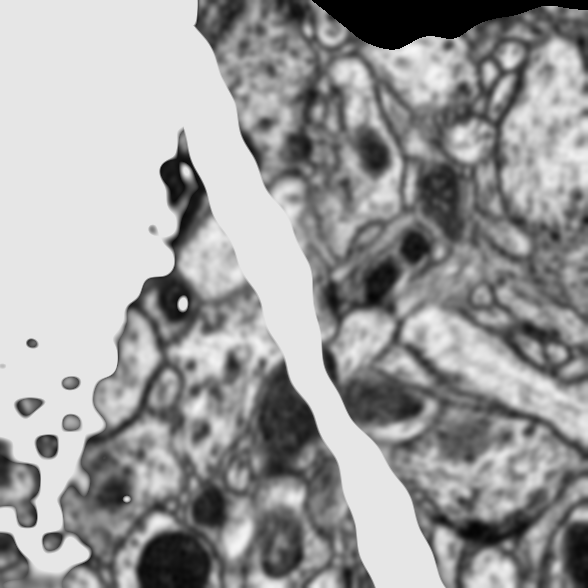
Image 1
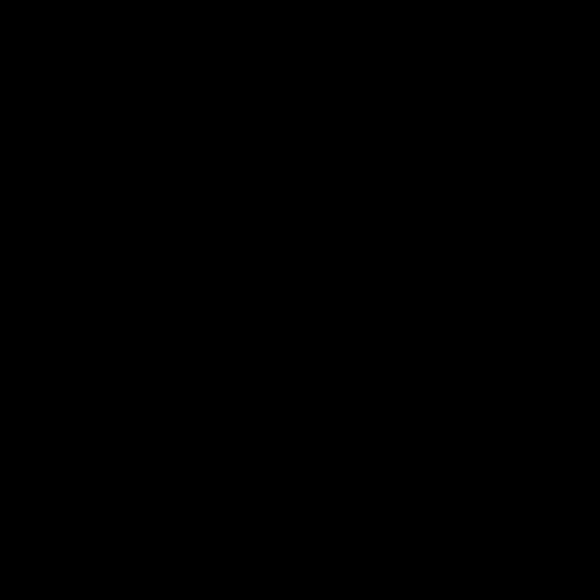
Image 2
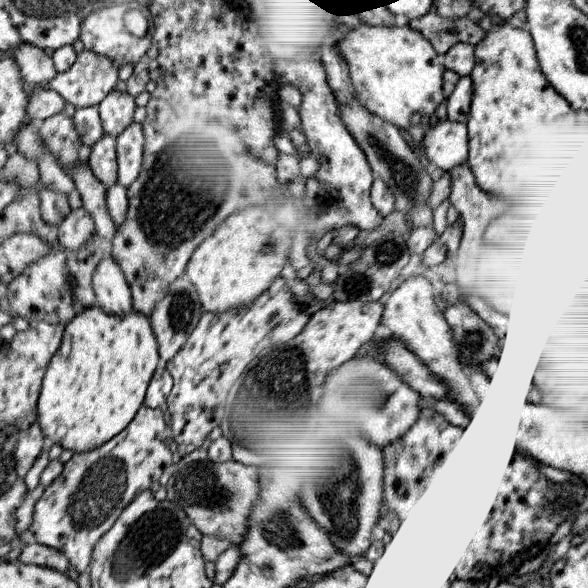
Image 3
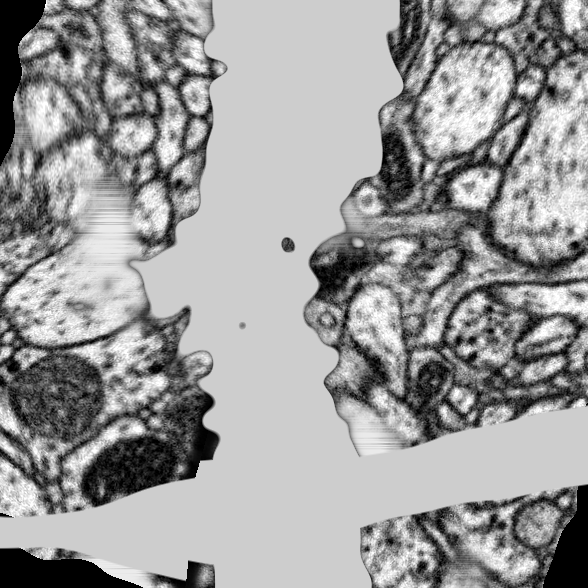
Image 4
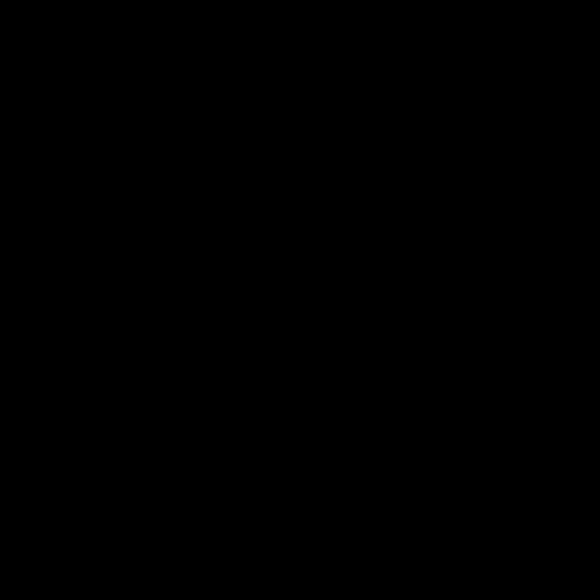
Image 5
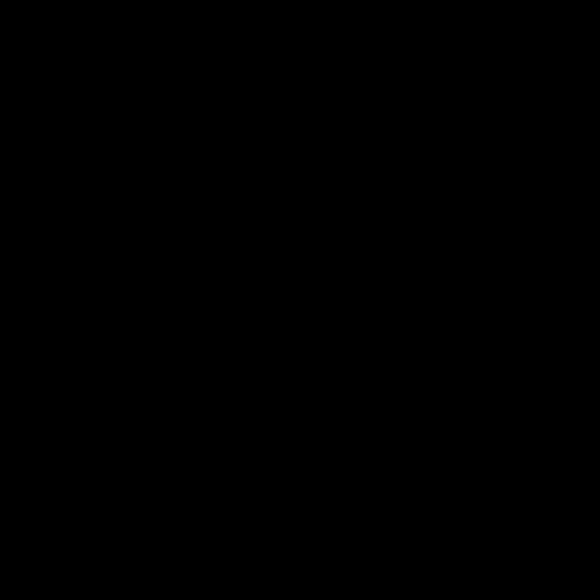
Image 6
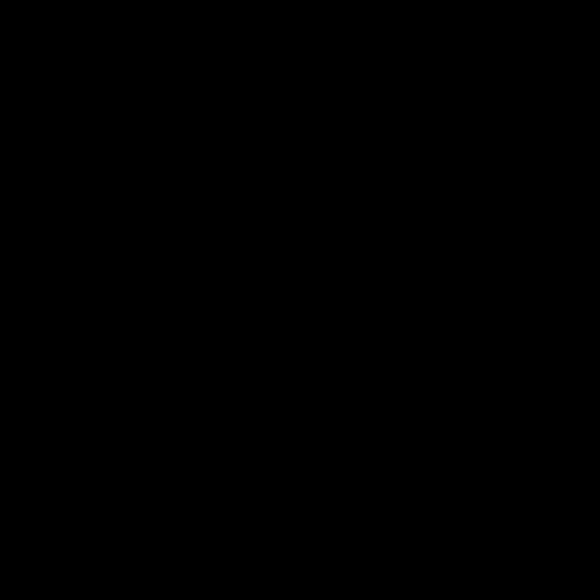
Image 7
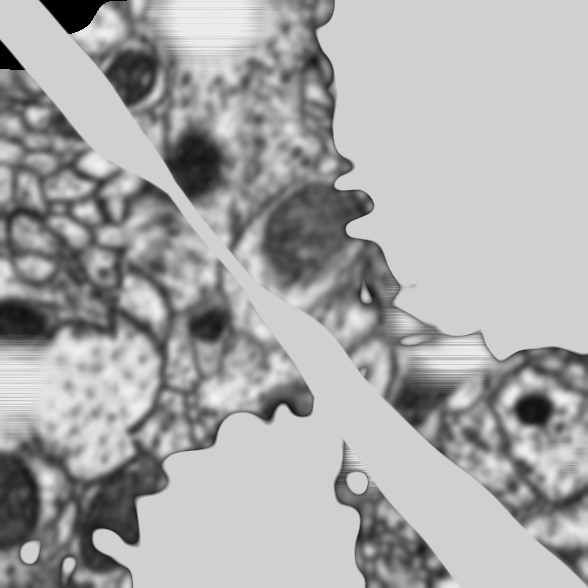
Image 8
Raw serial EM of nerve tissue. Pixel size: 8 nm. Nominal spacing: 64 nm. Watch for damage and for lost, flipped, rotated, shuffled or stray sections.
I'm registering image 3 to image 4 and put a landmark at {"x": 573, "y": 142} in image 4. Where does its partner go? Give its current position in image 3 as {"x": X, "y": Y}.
{"x": 518, "y": 86}

